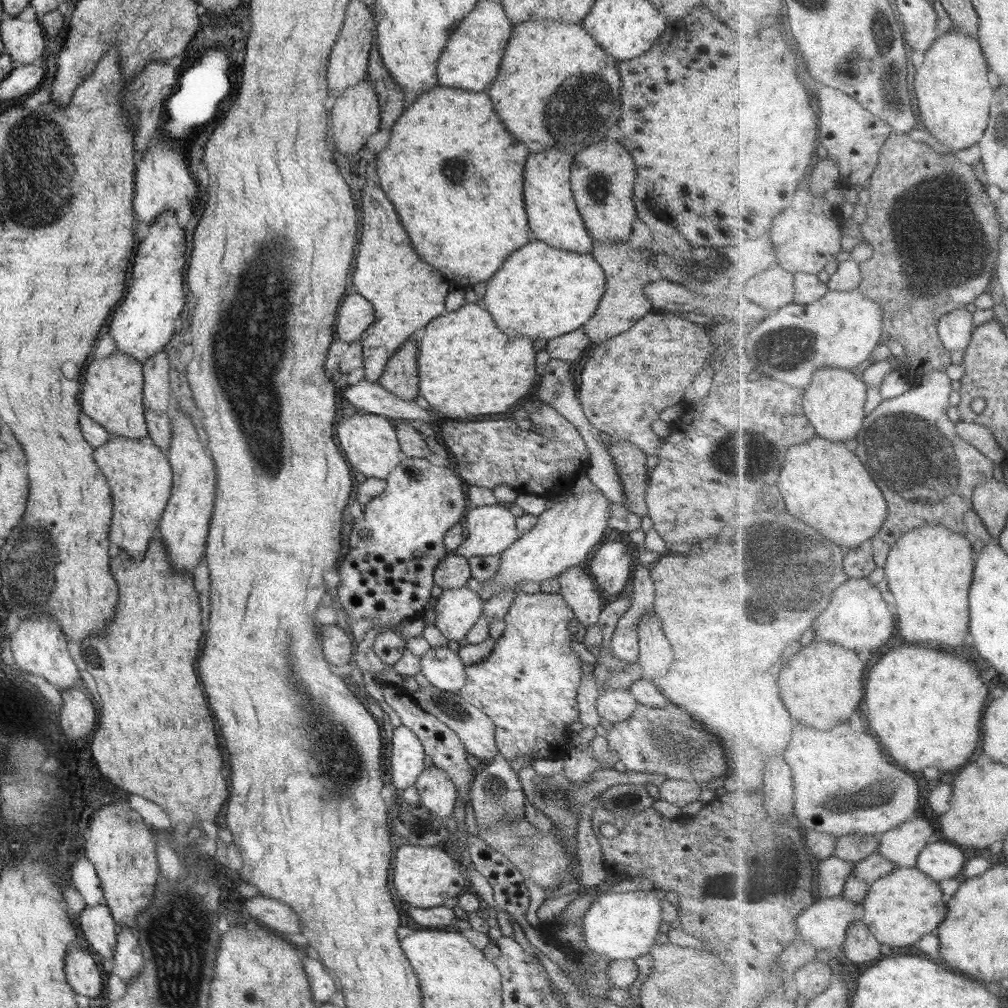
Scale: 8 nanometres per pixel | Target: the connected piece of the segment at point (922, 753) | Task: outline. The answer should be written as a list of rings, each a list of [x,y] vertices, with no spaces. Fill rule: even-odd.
[[[912,643],[886,651],[886,658],[870,672],[868,696],[866,702],[870,706],[870,722],[874,732],[886,744],[886,750],[894,762],[906,770],[922,772],[934,766],[940,770],[954,770],[968,764],[982,740],[982,720],[984,710],[988,708],[990,686],[980,678],[980,670],[974,662],[962,660],[952,654],[956,650],[942,652],[940,648],[928,648],[926,645]]]

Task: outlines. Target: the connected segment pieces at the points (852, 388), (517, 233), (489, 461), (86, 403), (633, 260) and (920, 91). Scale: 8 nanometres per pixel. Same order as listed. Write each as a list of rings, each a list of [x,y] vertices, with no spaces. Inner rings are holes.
[[[826,367],[816,371],[814,382],[807,390],[805,408],[818,435],[834,442],[848,442],[858,439],[864,428],[869,413],[866,412],[868,402],[868,384],[854,374],[852,370],[840,367]]]
[[[436,86],[404,110],[404,116],[390,128],[388,145],[376,153],[374,161],[379,185],[394,204],[420,258],[438,268],[452,284],[468,286],[487,281],[512,252],[529,243],[530,226],[522,190],[528,155],[528,148],[500,124],[486,92]]]
[[[541,403],[528,415],[528,419],[536,427],[551,426],[554,437],[544,439],[534,430],[521,429],[512,419],[448,419],[442,425],[439,437],[452,453],[452,467],[466,484],[489,489],[504,484],[518,494],[533,494],[548,500],[572,489],[575,480],[583,474],[590,462],[590,452],[576,426],[548,403]]]
[[[114,352],[106,358],[92,360],[88,368],[84,370],[84,384],[80,388],[80,406],[84,412],[80,412],[80,428],[84,432],[84,438],[92,446],[102,446],[112,434],[114,437],[128,437],[142,439],[147,435],[147,424],[143,406],[143,363],[132,358],[132,355]]]
[[[628,240],[615,243],[594,242],[590,254],[601,265],[606,279],[605,292],[596,312],[583,327],[585,336],[588,336],[589,341],[595,342],[598,346],[600,343],[632,329],[637,320],[644,318],[648,312],[653,312],[656,308],[644,295],[644,288],[652,280],[648,274],[651,256],[636,251]]]
[[[951,28],[922,59],[923,64],[914,75],[914,91],[927,130],[940,142],[937,148],[955,154],[981,144],[990,126],[992,100],[997,91],[992,82],[998,74],[992,74],[980,39]]]

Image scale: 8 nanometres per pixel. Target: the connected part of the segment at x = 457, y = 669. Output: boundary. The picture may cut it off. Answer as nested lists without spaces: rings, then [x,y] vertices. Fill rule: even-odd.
[[[448,646],[432,647],[421,658],[421,674],[431,686],[448,693],[459,693],[466,685],[465,666],[459,654]]]

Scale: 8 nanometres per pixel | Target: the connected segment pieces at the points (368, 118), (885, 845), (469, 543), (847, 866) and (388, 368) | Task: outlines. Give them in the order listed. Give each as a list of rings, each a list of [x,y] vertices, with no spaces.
[[[368,78],[356,85],[346,87],[337,98],[329,114],[330,132],[328,137],[332,139],[334,150],[344,155],[355,155],[358,150],[366,146],[366,142],[372,134],[378,133],[380,126],[380,103],[378,95]]]
[[[915,818],[907,821],[902,827],[893,829],[881,838],[880,853],[887,856],[900,867],[918,867],[920,856],[929,845],[930,838],[936,836],[936,826],[928,818]]]
[[[507,505],[476,506],[466,511],[468,536],[455,551],[465,556],[496,556],[510,548],[522,533],[516,527],[516,516]]]
[[[837,854],[821,861],[818,891],[820,899],[829,899],[844,894],[848,878],[854,874],[857,862],[844,860]]]
[[[418,335],[412,336],[388,359],[378,383],[396,397],[415,401],[418,386]]]

